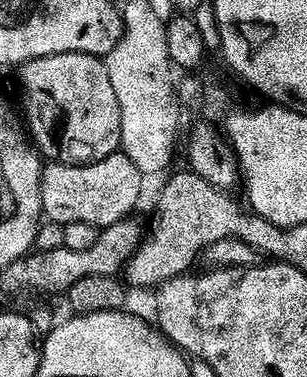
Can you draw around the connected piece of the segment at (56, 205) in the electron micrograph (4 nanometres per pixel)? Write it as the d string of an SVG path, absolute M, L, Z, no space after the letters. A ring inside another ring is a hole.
M121 150L91 164L50 162L42 169L42 215L49 223L88 222L100 230L127 219L142 196L144 175Z

